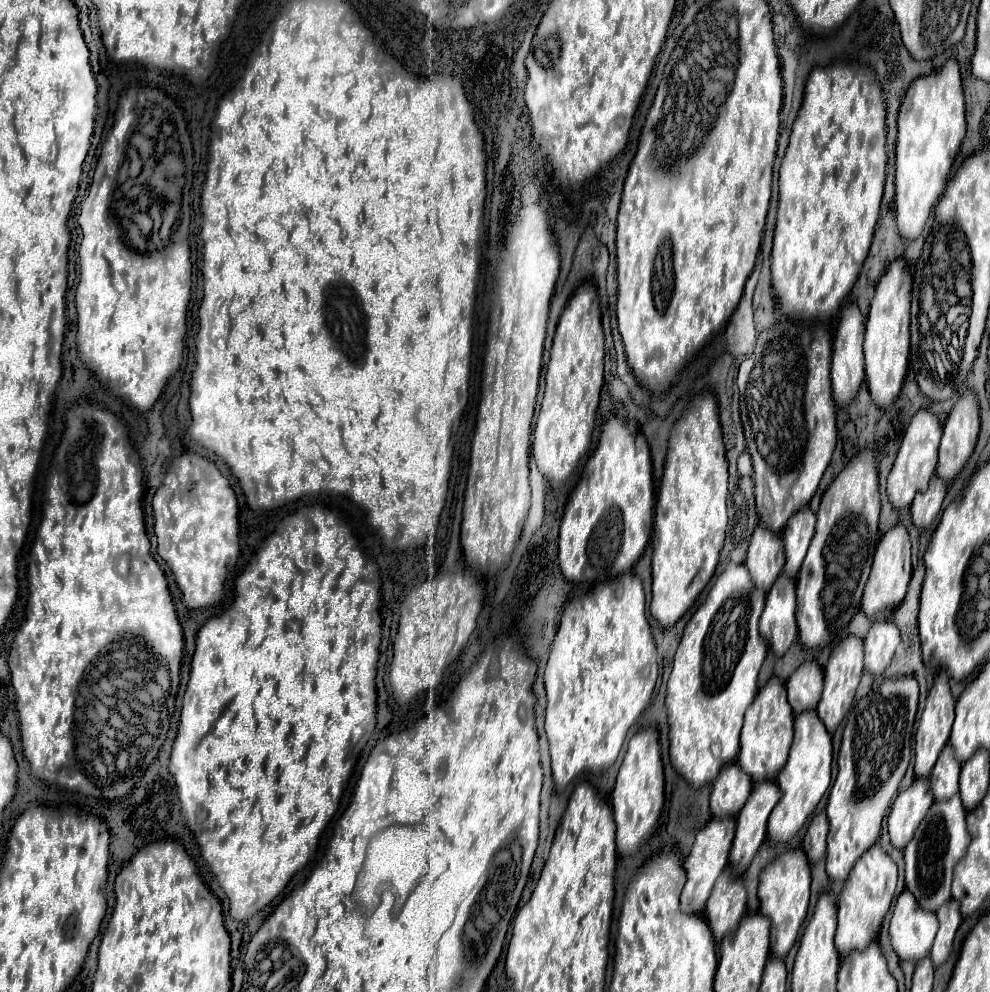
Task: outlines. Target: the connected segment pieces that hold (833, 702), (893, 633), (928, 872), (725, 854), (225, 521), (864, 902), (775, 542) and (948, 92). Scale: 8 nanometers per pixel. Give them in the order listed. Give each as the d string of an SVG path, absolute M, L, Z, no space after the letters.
M847 636L831 652L829 662L825 666L825 686L823 686L819 706L817 706L817 714L819 714L821 722L825 724L827 732L835 732L835 728L839 726L843 716L849 712L857 684L861 680L861 674L863 674L863 640L857 638L857 636Z
M875 620L865 636L865 672L879 676L899 646L899 628L893 620Z
M955 794L949 800L933 802L927 816L919 824L915 836L903 850L905 886L917 898L921 908L935 912L935 908L939 908L939 904L945 904L951 898L953 868L961 860L963 852L967 850L967 844L971 842L971 836L965 826L965 816L967 816L967 812L959 800L959 794Z
M715 816L715 818L711 818L707 822L707 826L703 830L697 832L695 844L693 844L689 856L685 858L687 884L685 884L683 894L681 894L683 912L691 914L691 912L701 912L705 908L705 902L707 902L707 898L711 894L711 888L713 888L719 872L727 866L727 858L729 858L733 836L735 836L735 818L733 816L723 816L723 818Z
M193 452L173 460L161 488L153 496L157 554L171 568L189 608L217 604L223 584L239 558L237 498L217 466Z
M875 842L853 866L845 888L839 896L839 924L835 934L835 946L841 956L847 952L863 950L879 934L883 916L887 914L897 884L897 864L883 852L879 842Z
M759 524L751 536L745 558L745 566L751 574L755 588L767 592L781 574L783 564L785 564L785 552L781 536Z
M947 60L937 74L919 76L911 82L899 112L897 172L895 172L895 218L899 234L915 240L939 196L945 190L947 174L965 136L965 100L957 60Z

